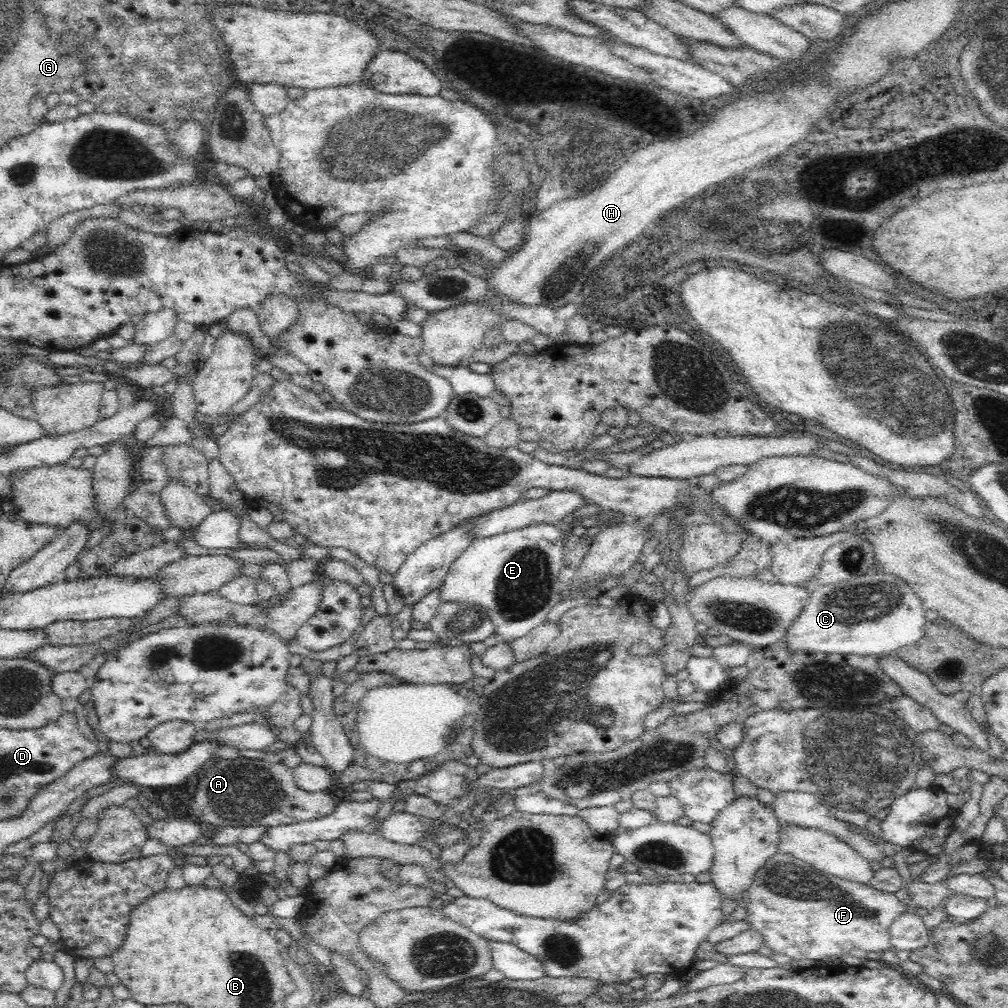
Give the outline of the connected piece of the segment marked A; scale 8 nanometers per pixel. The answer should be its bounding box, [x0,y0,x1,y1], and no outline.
[192,759,336,828]

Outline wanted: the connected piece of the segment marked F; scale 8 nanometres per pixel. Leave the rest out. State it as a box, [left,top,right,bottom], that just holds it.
[740,851,917,961]

